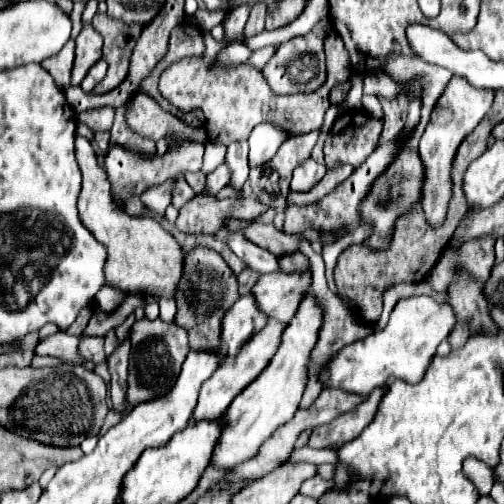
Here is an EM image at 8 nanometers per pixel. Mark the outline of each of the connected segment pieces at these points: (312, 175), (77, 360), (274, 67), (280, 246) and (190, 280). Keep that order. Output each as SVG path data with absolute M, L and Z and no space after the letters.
M306 159L302 165L298 165L294 169L294 177L292 177L292 191L308 191L312 189L326 173L326 167L316 163L314 159Z
M56 333L46 341L40 341L36 355L56 357L66 365L84 365L84 357L78 351L78 337L70 337L68 333Z
M322 19L314 25L314 29L308 35L296 37L288 43L282 43L276 51L276 55L270 59L270 63L262 69L264 77L268 79L270 87L278 95L292 95L292 93L310 93L324 85L326 81L326 65L324 65L324 53L322 45L326 39L326 31L330 29L330 19Z
M248 223L244 227L244 235L248 241L256 243L258 247L262 247L274 255L298 251L298 241L304 239L302 235L282 233L270 223Z
M196 245L192 251L184 255L184 269L182 279L176 287L174 299L178 305L178 313L174 323L188 331L190 349L194 351L210 351L220 347L220 331L222 331L222 317L238 299L238 283L232 269L214 249L204 245Z

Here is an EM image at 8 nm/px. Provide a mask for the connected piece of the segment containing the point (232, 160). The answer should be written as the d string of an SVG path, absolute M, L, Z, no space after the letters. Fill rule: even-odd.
M234 143L228 145L228 153L226 153L226 165L230 165L232 171L232 185L234 187L242 187L244 181L248 179L248 143Z

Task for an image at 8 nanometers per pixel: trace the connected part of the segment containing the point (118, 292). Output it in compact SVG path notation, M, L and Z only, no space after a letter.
M106 285L98 297L96 297L96 309L104 311L104 313L112 313L116 307L120 307L120 303L124 301L126 293L114 285Z

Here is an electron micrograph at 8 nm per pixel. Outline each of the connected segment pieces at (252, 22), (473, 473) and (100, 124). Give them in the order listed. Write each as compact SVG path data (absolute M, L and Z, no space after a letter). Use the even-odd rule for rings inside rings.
M258 1L254 3L254 9L250 13L250 19L246 23L246 35L252 37L252 35L258 35L264 31L264 17L266 17L266 3L264 1Z
M466 459L463 463L464 474L476 485L480 495L488 495L494 479L492 479L492 469L486 469L486 465L478 465L474 459Z
M112 107L90 109L90 111L84 111L84 113L78 113L76 121L88 125L94 133L96 131L110 131L112 129L112 121L114 121L114 109Z

